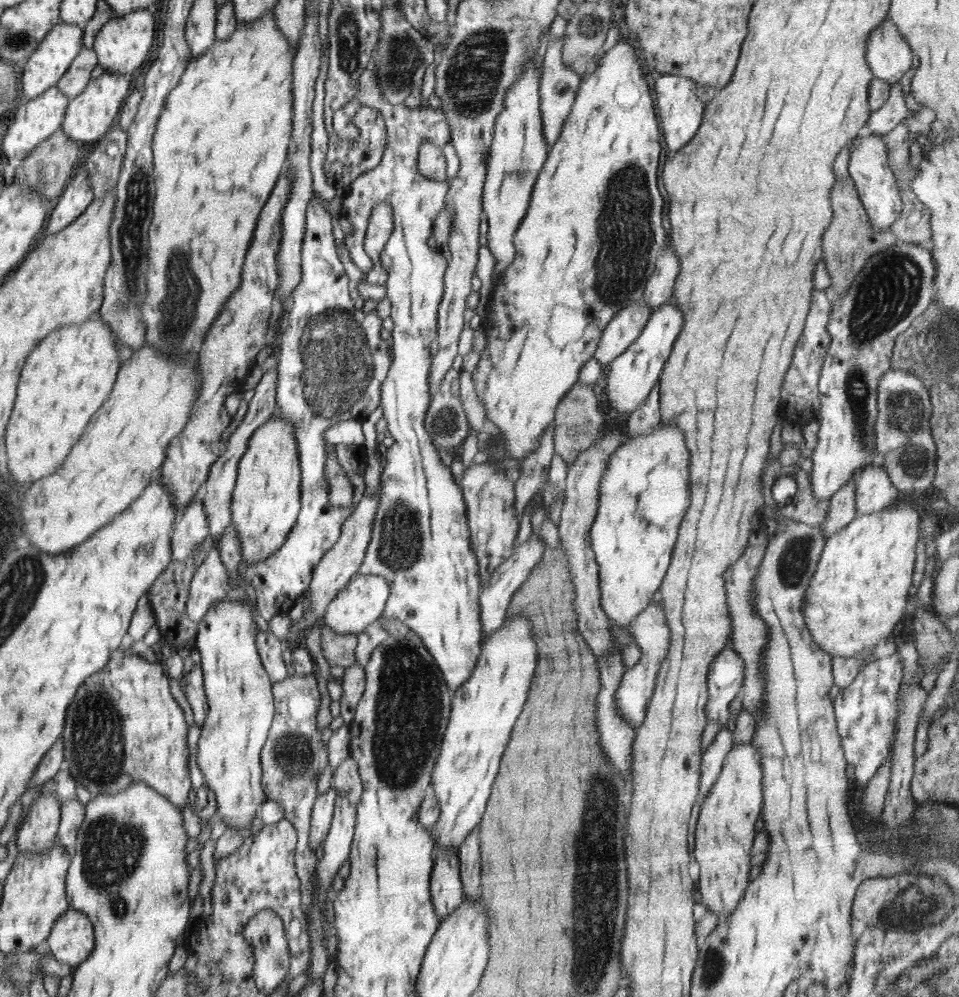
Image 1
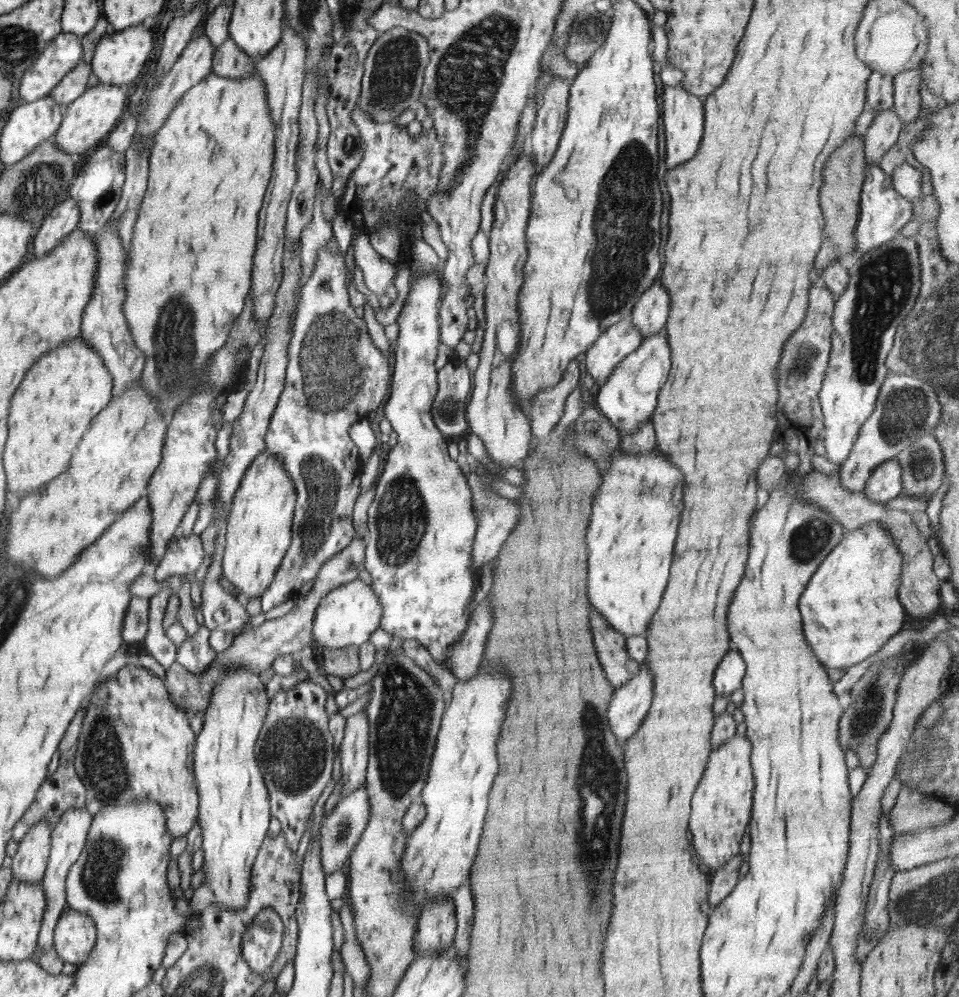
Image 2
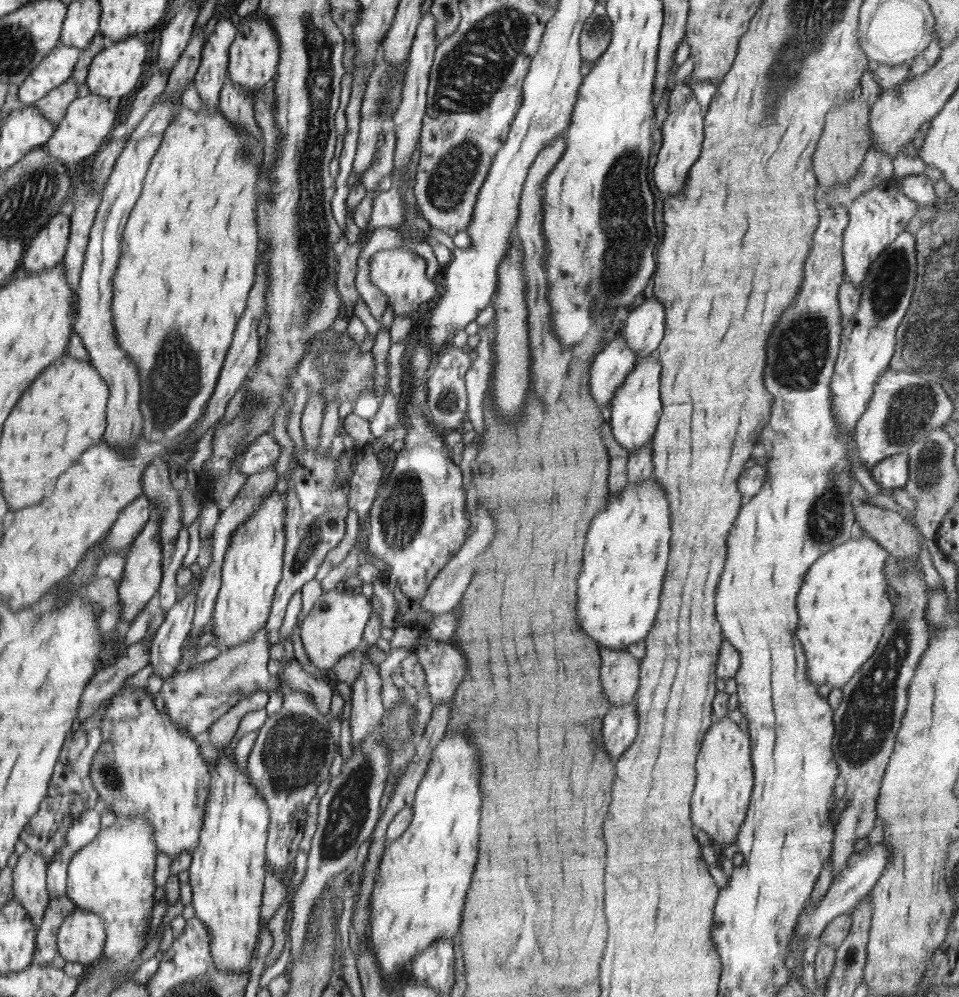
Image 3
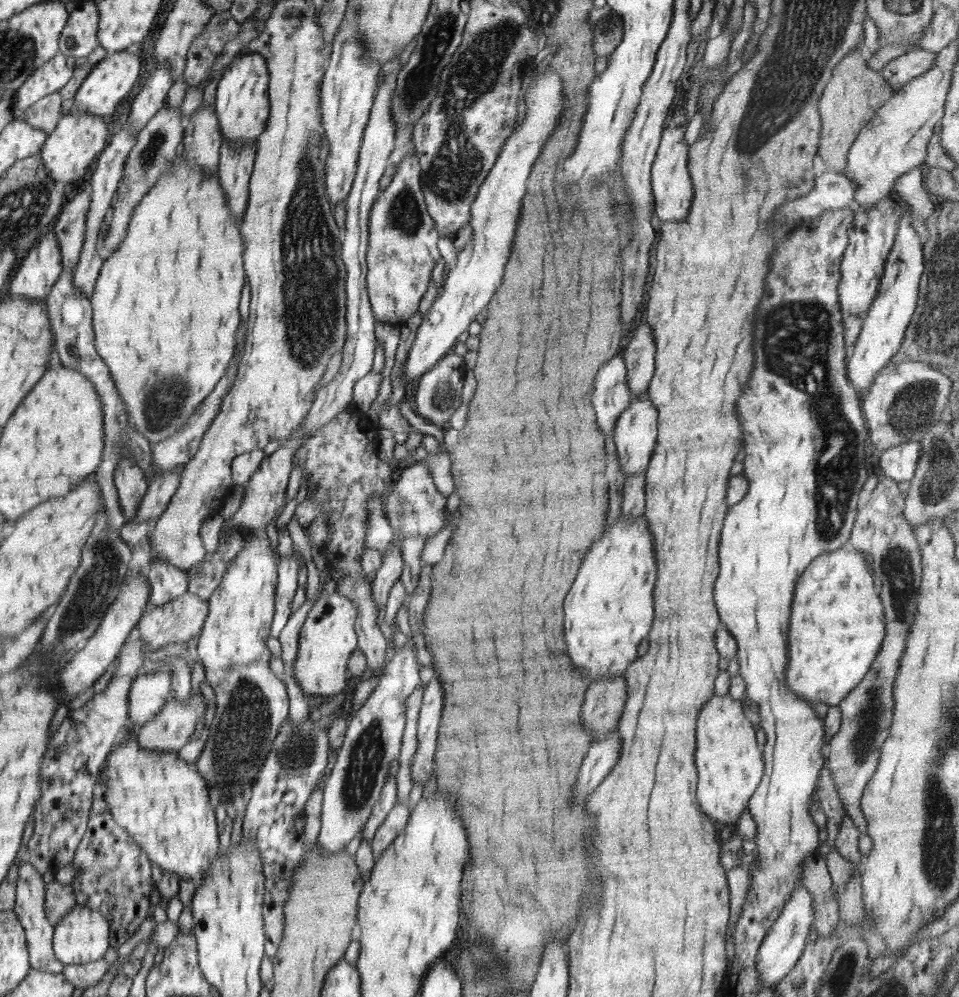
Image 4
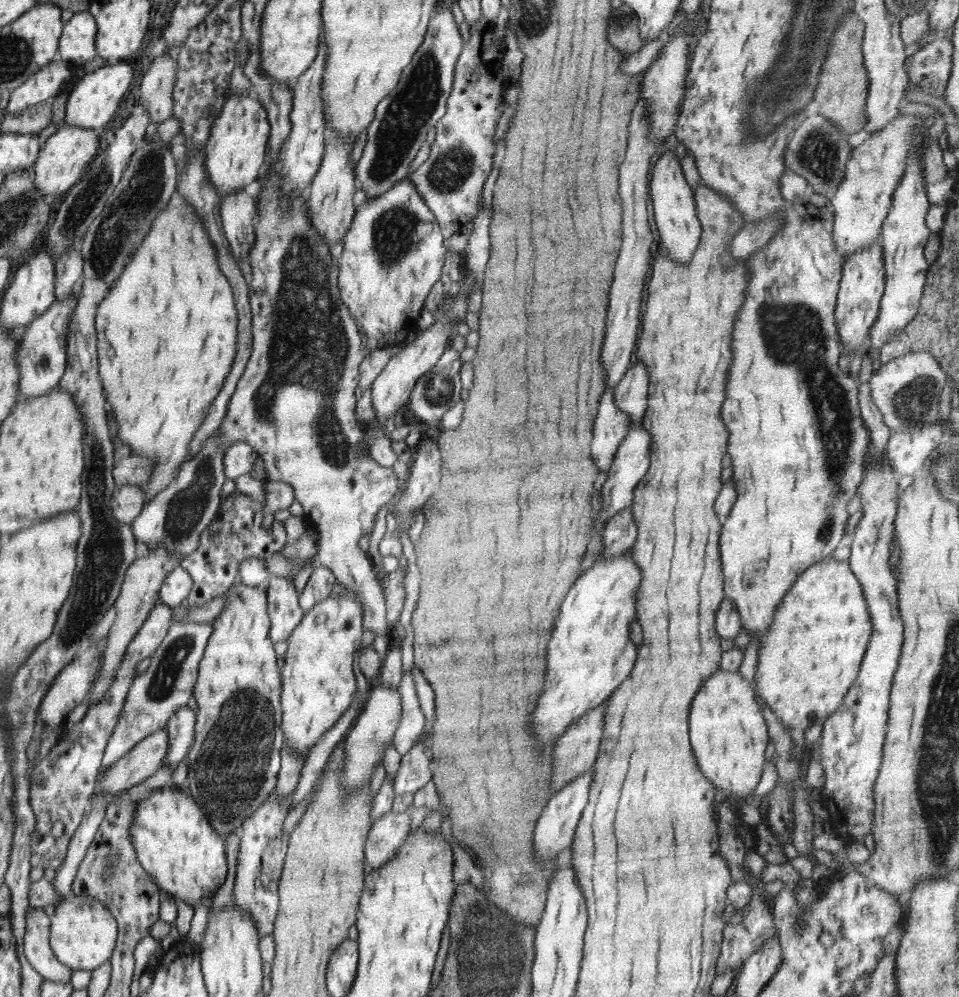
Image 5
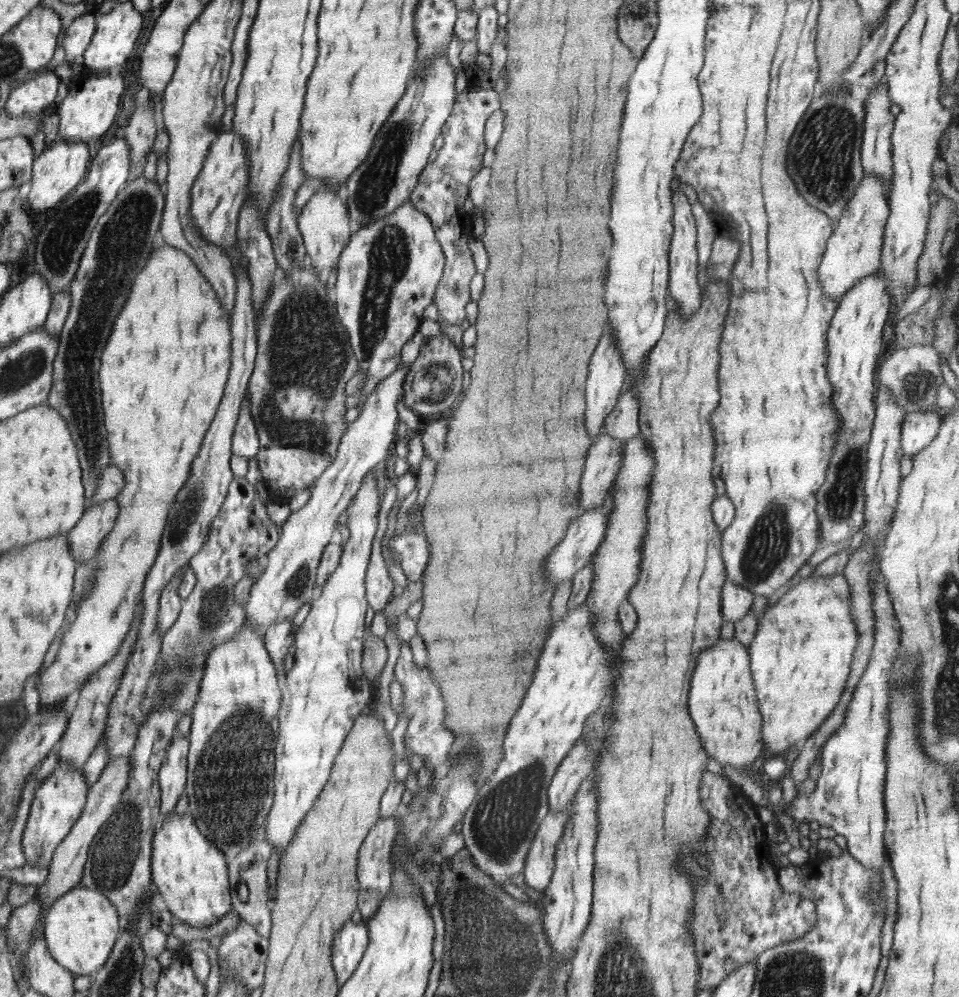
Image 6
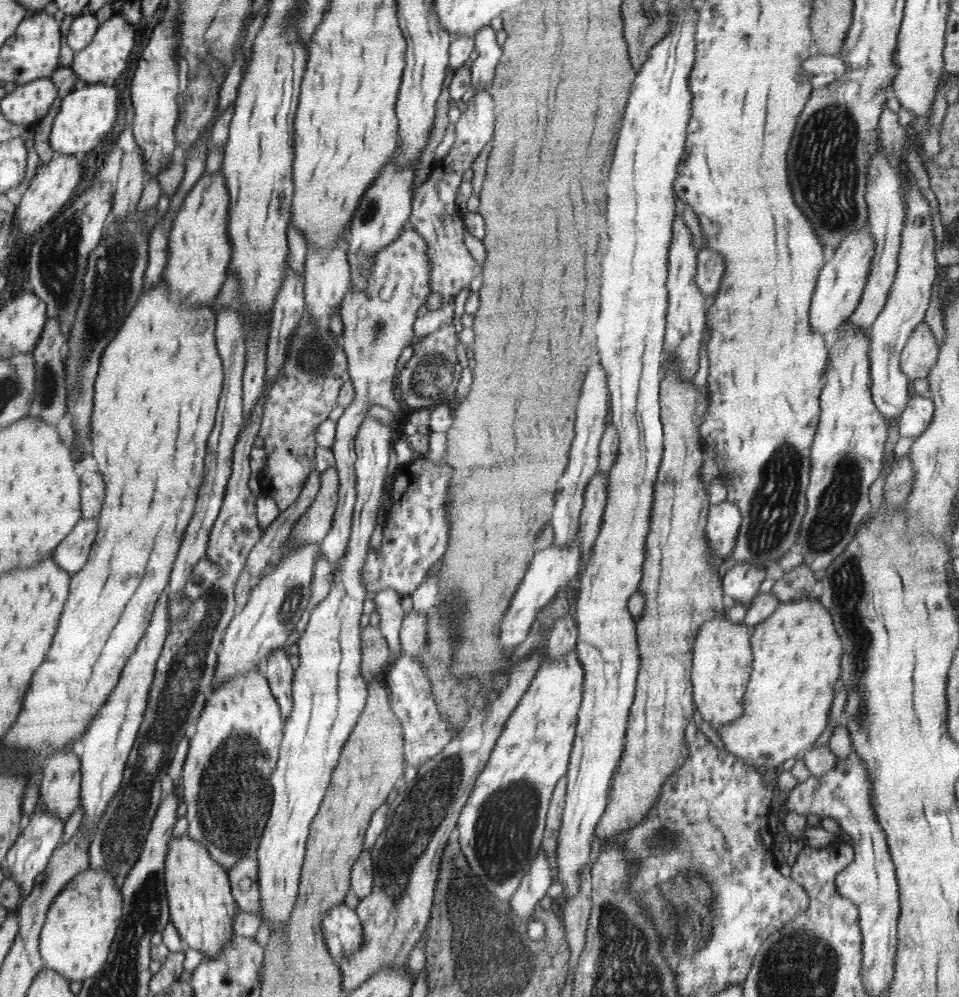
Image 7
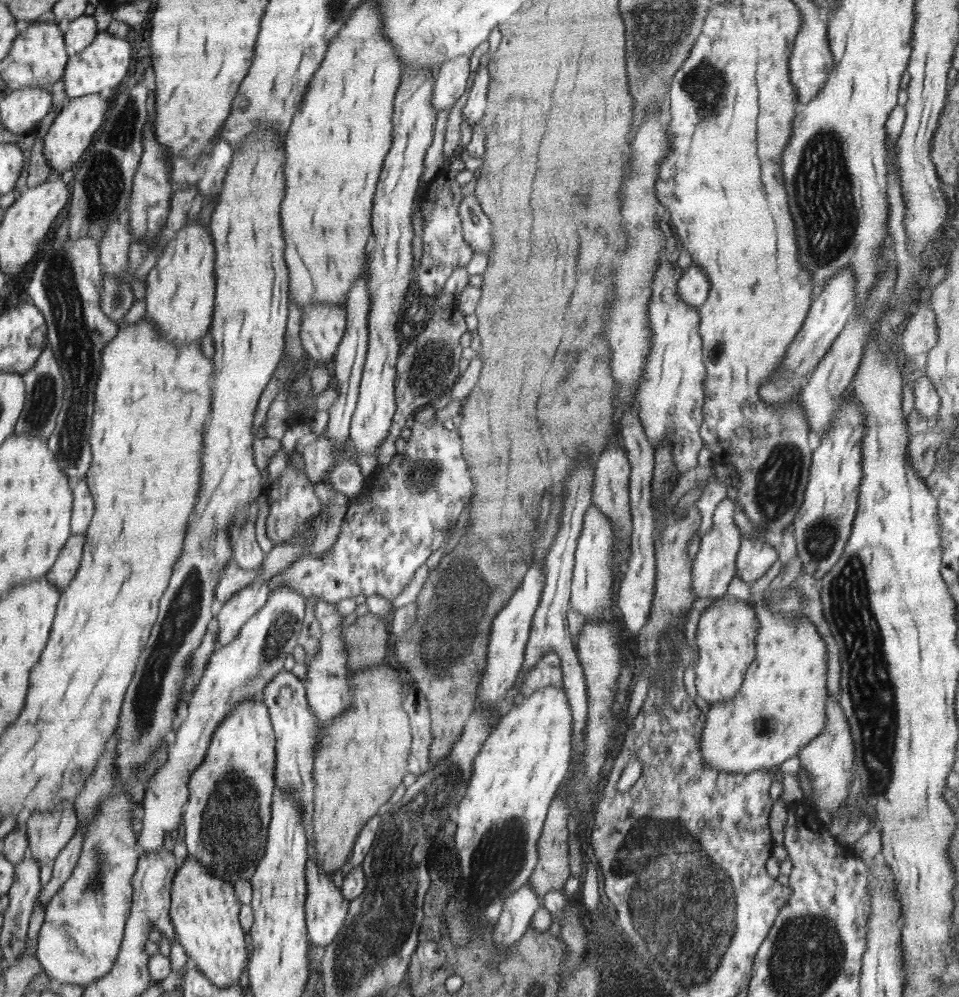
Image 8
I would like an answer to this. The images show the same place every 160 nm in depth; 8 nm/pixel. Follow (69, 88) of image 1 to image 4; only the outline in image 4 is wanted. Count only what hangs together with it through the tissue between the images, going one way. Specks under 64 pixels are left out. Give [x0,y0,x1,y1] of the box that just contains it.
[16,92,64,134]

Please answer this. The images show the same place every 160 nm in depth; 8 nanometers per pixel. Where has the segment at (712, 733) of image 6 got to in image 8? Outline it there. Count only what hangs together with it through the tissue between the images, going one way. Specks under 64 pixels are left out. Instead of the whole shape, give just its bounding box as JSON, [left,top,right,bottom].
[696,596,759,706]

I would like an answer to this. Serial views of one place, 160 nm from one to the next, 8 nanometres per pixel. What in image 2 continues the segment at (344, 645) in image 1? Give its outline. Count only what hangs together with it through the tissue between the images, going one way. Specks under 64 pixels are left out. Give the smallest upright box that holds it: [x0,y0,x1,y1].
[322,644,361,680]

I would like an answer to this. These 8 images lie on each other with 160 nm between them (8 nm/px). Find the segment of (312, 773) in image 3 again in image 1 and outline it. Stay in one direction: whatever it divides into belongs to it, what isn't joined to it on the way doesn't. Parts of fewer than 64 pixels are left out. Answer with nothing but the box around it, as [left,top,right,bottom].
[261,672,329,914]

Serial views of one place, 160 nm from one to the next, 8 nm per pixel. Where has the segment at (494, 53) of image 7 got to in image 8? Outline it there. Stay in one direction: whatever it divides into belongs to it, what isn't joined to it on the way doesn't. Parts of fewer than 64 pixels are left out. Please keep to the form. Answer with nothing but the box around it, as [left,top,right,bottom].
[462,65,490,129]

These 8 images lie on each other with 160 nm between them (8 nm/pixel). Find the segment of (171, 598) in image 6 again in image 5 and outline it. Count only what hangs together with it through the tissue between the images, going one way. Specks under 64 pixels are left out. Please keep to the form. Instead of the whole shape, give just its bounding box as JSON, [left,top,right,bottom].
[29,600,174,869]

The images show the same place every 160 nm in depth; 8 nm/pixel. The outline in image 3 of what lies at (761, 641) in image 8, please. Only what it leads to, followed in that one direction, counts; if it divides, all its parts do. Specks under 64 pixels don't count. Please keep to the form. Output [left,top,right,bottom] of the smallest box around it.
[796,535,894,690]

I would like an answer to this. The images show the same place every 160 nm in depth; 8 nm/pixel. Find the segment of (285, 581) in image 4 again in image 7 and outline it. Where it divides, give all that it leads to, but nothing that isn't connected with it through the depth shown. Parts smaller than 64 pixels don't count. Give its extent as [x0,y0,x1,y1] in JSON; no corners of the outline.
[264,647,294,722]

